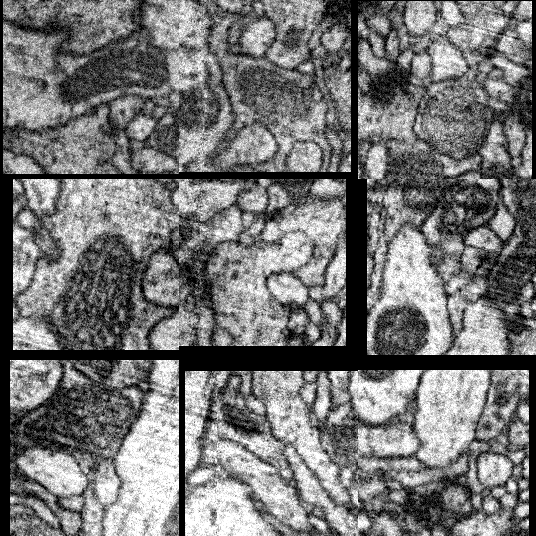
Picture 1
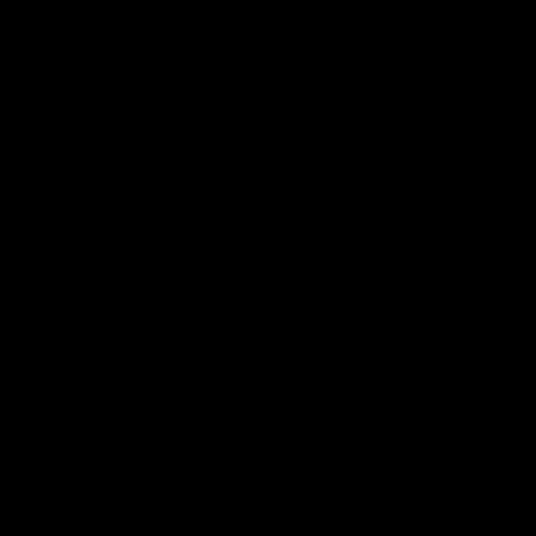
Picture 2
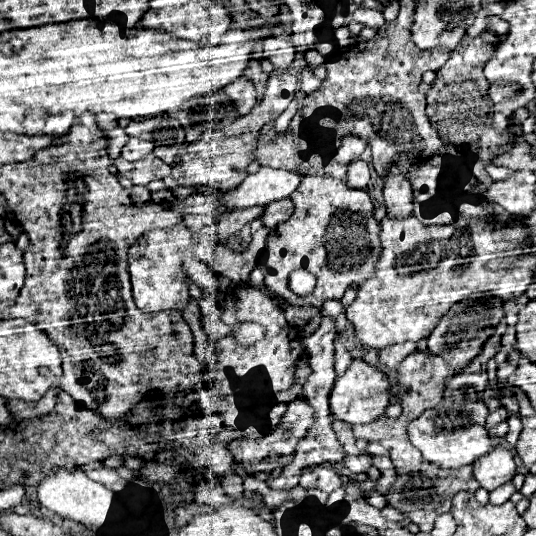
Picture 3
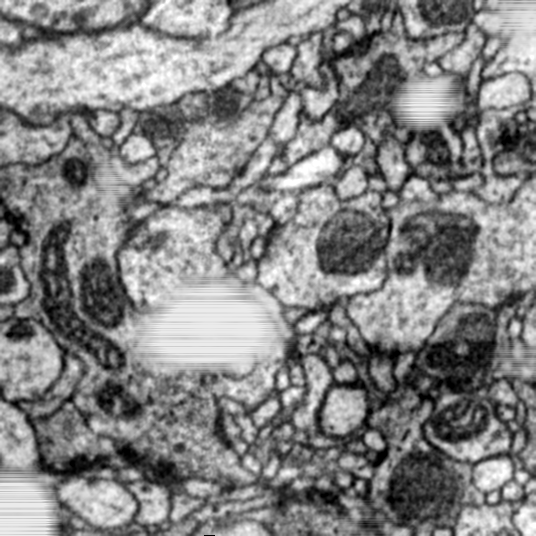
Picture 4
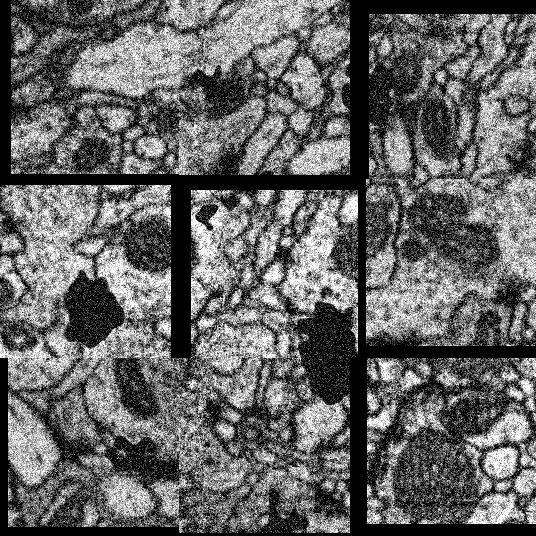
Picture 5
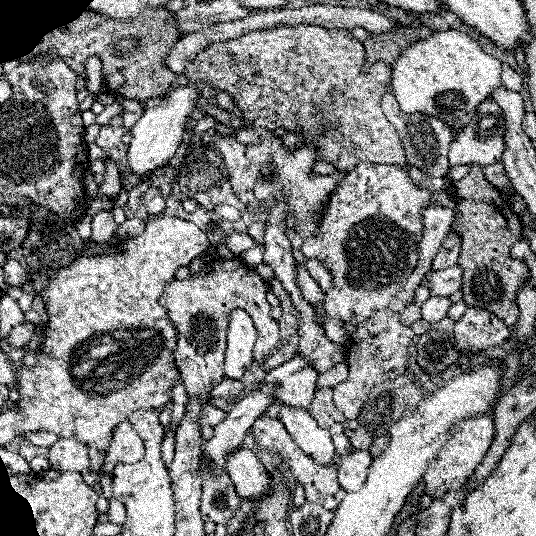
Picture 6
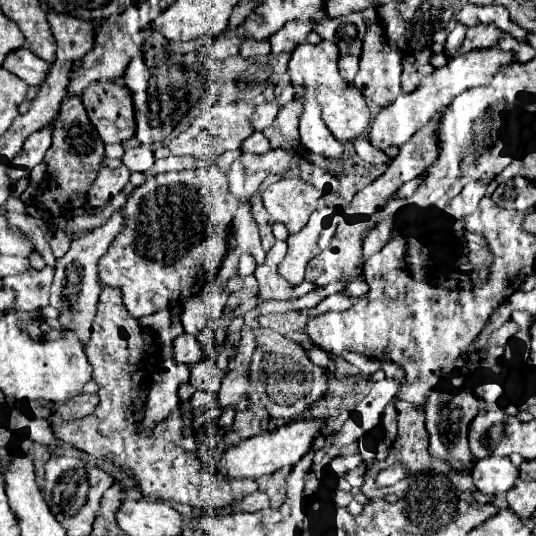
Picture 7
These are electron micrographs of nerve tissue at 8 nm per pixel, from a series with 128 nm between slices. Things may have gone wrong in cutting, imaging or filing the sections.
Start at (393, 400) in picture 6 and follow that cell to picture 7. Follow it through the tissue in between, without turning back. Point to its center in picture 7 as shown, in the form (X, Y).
(244, 80)

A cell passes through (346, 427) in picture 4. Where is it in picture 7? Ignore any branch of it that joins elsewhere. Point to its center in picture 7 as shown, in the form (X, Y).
(254, 458)

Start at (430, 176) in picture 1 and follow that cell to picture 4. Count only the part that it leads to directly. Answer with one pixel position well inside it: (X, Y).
(382, 80)

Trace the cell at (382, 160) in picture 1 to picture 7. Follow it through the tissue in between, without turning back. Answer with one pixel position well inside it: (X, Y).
(314, 239)

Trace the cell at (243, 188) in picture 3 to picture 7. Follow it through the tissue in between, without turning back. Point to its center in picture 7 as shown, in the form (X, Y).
(409, 113)

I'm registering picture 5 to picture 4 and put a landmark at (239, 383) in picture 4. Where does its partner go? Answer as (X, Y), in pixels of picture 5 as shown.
(231, 379)

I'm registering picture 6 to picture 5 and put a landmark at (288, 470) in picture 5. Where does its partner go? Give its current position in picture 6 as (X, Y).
(148, 99)

